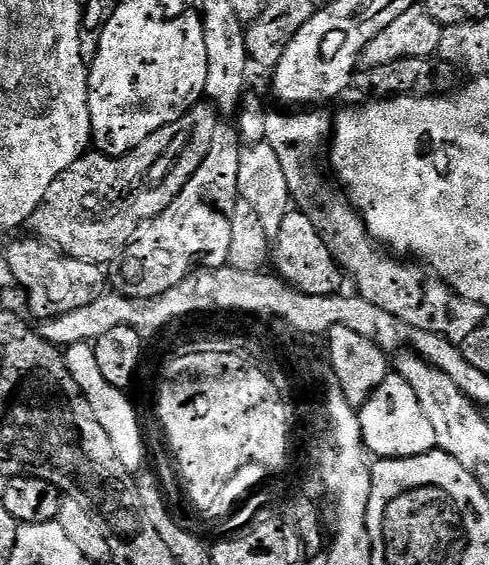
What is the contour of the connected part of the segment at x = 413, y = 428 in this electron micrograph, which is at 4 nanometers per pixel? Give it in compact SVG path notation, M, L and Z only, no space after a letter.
M390 377L384 386L372 396L370 402L360 408L361 431L365 437L365 447L370 456L382 459L410 459L425 455L437 447L435 429L427 421L427 413L419 405L419 398L411 385L400 377Z

